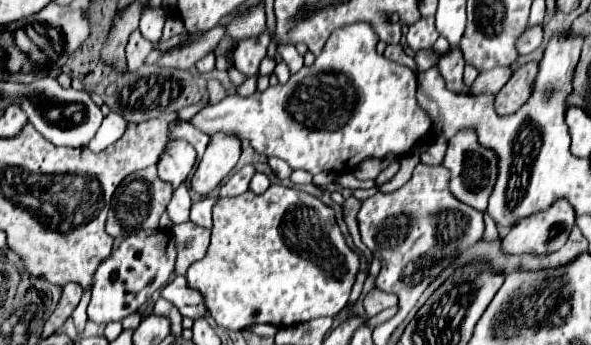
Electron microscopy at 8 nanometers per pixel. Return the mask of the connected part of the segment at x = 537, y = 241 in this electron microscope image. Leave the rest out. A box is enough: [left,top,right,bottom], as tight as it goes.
[502,198,574,254]

